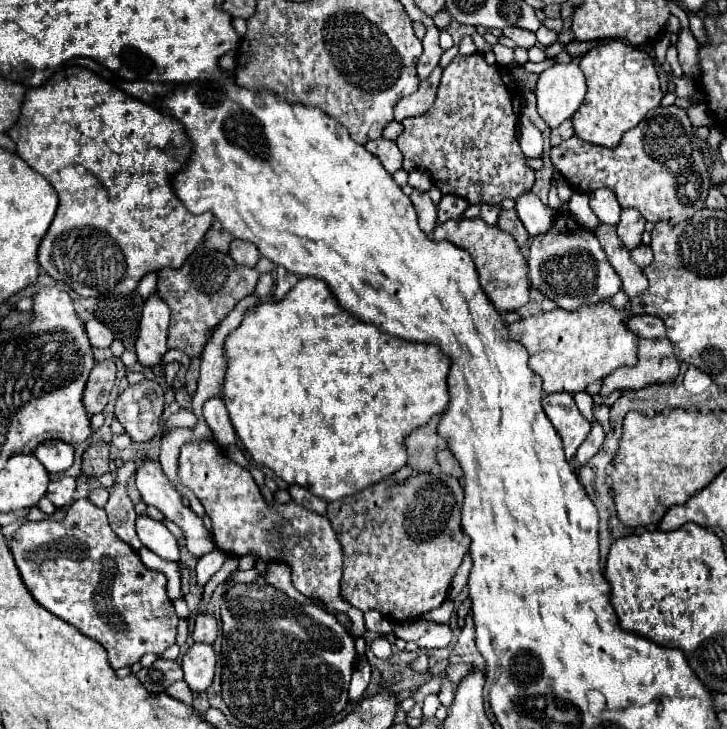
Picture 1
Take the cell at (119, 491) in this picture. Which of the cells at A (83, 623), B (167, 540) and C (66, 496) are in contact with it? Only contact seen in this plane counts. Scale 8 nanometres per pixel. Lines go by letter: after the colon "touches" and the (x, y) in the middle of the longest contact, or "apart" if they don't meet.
A: touches (117, 535)
B: touches (136, 533)
C: apart

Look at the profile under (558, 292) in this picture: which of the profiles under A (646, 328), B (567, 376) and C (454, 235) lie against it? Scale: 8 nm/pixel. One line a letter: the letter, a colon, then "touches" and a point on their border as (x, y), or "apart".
A: apart
B: touches (583, 306)
C: touches (527, 273)

